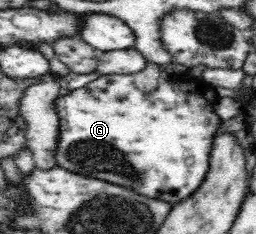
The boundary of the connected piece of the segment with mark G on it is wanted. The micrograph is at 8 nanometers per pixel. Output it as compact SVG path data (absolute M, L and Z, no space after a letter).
M149 62L143 71L129 75L103 74L79 89L57 96L54 99L54 110L59 116L59 139L54 149L57 167L131 187L141 195L161 197L175 204L191 195L207 173L211 143L221 122L214 110L214 87L203 79L183 79L191 76L189 71L180 77L169 77L160 71L159 64Z

